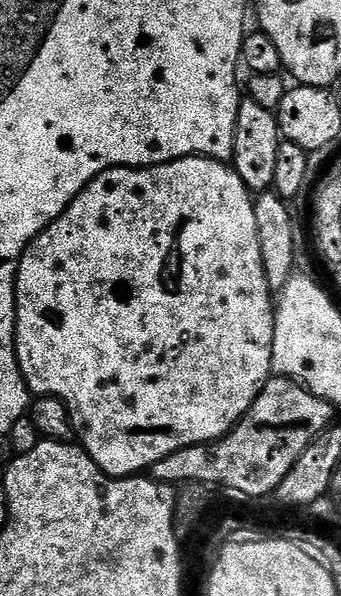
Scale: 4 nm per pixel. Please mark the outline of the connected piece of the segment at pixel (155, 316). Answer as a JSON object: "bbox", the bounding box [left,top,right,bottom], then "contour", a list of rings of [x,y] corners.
{"bbox":[16,155,275,479],"contour":[[[191,155],[185,159],[160,163],[156,167],[112,167],[109,171],[103,171],[101,175],[90,180],[82,189],[82,193],[74,197],[72,204],[24,250],[16,270],[16,356],[29,392],[36,397],[52,395],[68,406],[72,430],[79,446],[84,448],[84,452],[92,458],[94,465],[98,465],[100,471],[103,471],[105,475],[111,475],[114,479],[139,476],[151,469],[158,461],[170,457],[170,453],[178,453],[178,449],[186,449],[199,443],[212,443],[228,434],[236,426],[237,421],[248,412],[250,405],[254,405],[258,393],[262,393],[262,389],[268,384],[272,375],[272,342],[275,324],[274,295],[266,285],[266,273],[262,269],[262,249],[258,245],[258,221],[254,221],[253,192],[248,190],[242,177],[238,177],[235,167],[218,159],[209,159],[206,155]]]}

